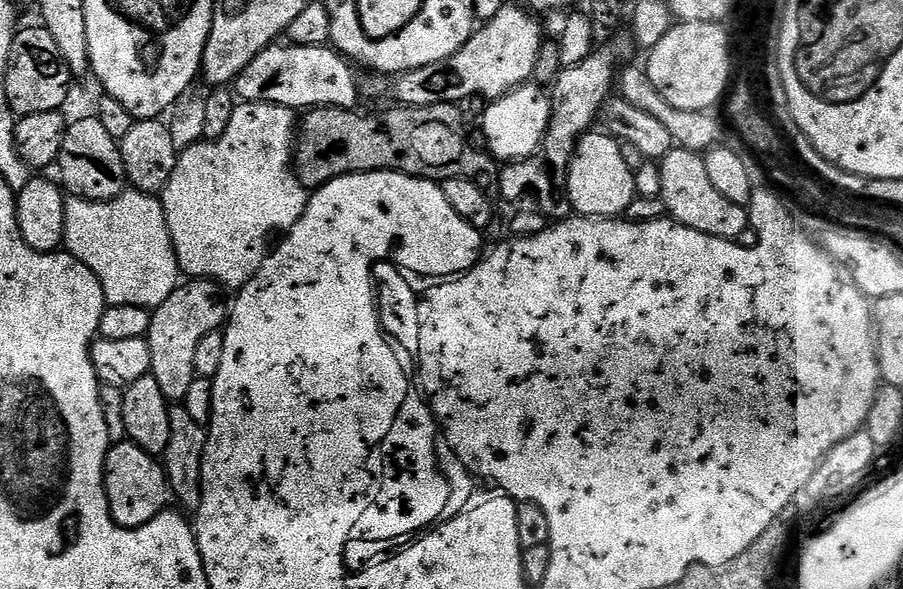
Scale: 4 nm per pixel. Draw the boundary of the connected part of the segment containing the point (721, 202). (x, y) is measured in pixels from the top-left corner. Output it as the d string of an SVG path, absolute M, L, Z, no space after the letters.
M673 146L663 160L659 161L662 190L660 199L664 201L665 213L676 223L690 230L698 230L702 234L710 234L714 238L739 241L740 235L750 228L750 212L748 208L734 206L710 182L706 175L706 166L701 153L691 152L679 146Z

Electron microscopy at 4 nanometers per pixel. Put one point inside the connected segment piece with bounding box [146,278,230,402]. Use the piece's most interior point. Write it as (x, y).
(195, 309)

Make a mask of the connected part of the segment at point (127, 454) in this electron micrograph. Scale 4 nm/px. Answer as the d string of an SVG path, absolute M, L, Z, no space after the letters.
M116 442L107 449L104 458L104 489L108 495L112 519L124 528L137 528L150 522L159 512L165 511L167 504L164 503L170 500L163 463L131 442Z

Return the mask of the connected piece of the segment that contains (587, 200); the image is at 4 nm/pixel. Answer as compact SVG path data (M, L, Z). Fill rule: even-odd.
M596 131L581 136L576 144L576 153L572 155L572 164L568 167L568 197L572 199L573 209L581 216L620 218L627 213L630 202L637 197L636 174L630 170L630 166L626 166L620 144L611 135Z

